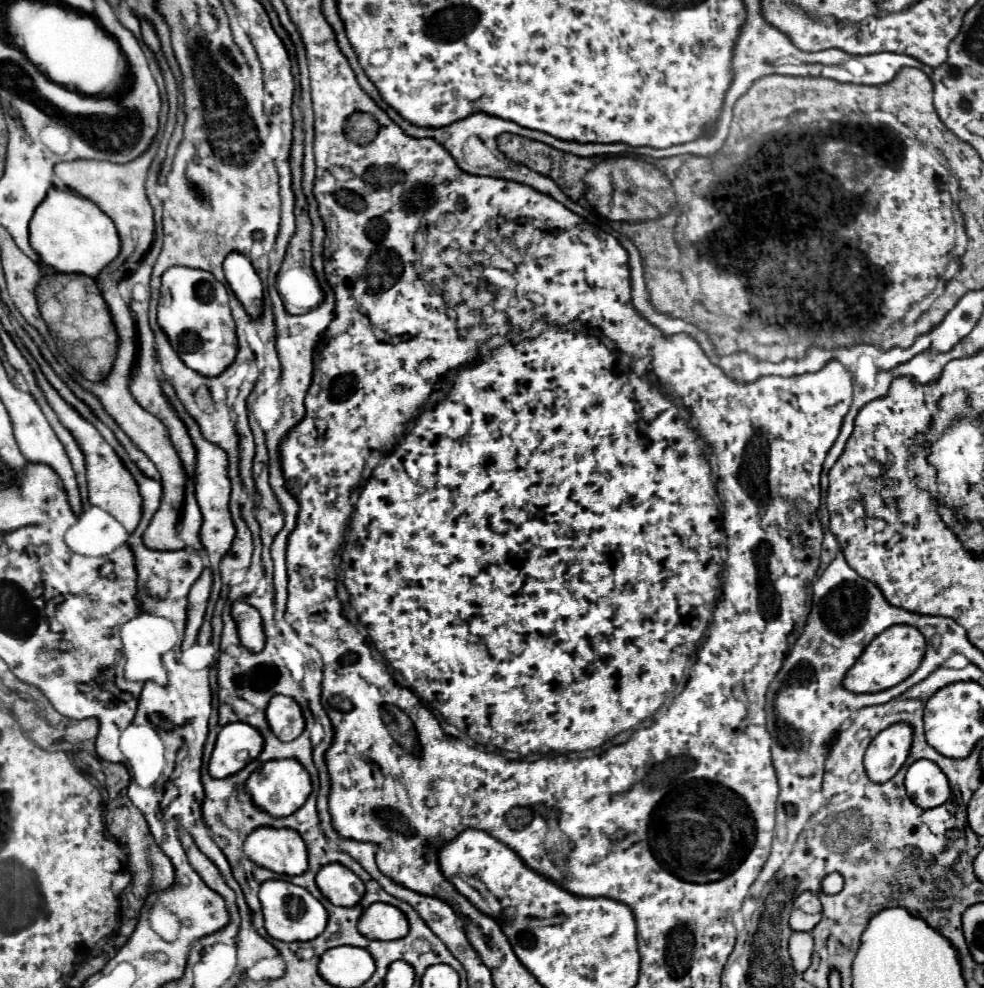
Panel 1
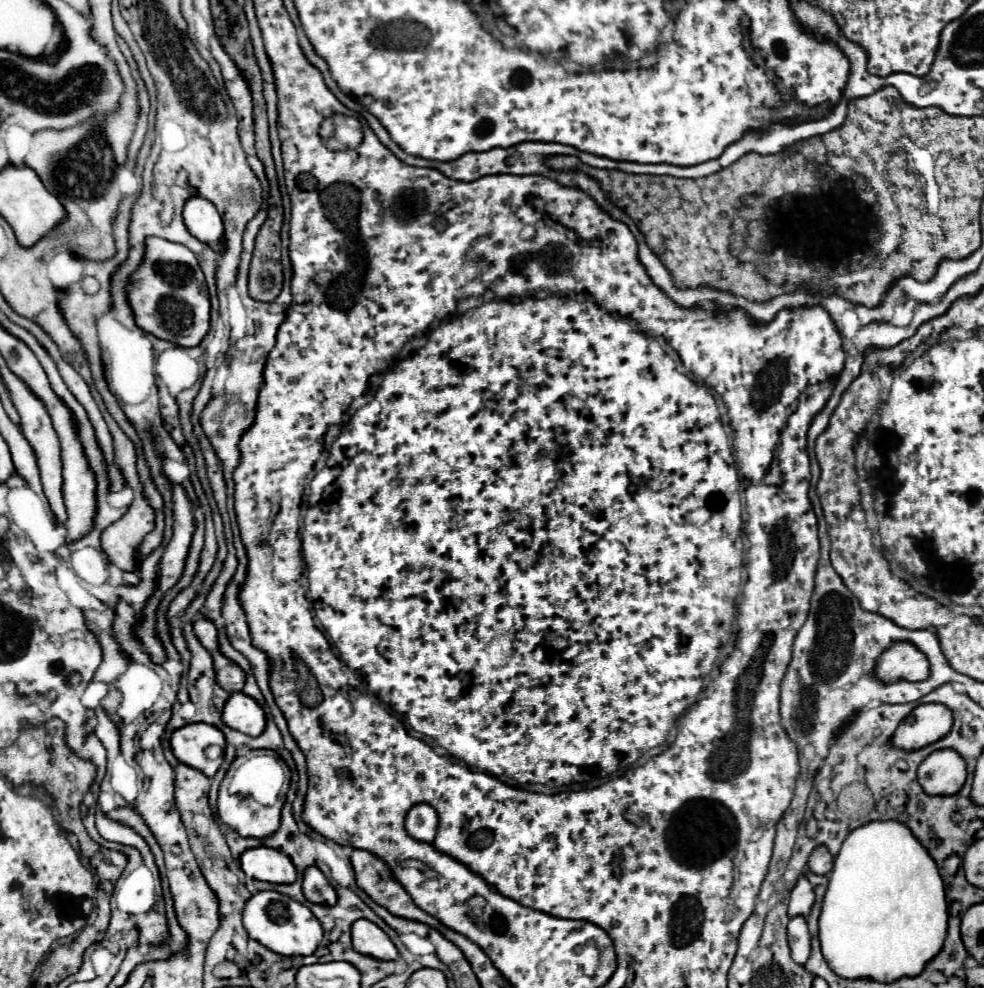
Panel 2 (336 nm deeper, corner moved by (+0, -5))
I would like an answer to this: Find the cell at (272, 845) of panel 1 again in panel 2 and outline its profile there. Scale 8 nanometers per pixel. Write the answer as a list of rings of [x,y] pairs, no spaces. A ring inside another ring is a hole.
[[[251,848],[241,856],[239,862],[247,878],[271,884],[293,884],[297,878],[293,862],[275,848]]]

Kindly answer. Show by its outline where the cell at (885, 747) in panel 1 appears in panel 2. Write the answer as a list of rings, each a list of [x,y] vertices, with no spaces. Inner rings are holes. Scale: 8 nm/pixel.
[[[943,704],[917,706],[897,728],[893,744],[903,750],[919,750],[949,734],[953,712]]]

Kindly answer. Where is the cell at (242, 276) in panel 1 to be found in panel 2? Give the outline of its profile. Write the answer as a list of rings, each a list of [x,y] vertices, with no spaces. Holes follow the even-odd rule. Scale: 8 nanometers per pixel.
[[[191,196],[183,206],[183,220],[195,238],[199,238],[209,246],[221,248],[223,222],[219,212],[209,200],[201,196]]]

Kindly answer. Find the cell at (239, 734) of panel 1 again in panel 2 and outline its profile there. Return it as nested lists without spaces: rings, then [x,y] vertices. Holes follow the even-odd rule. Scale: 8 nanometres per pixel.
[[[185,724],[171,734],[171,750],[173,754],[187,766],[205,772],[205,776],[215,776],[221,760],[207,760],[205,748],[217,744],[225,748],[225,736],[219,728],[211,724]]]

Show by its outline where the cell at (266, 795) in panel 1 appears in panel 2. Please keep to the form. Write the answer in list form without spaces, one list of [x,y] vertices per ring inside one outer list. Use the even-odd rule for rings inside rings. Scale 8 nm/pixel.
[[[251,750],[249,754],[245,756],[239,756],[237,760],[233,760],[233,764],[229,766],[223,782],[221,782],[221,788],[219,788],[219,800],[217,800],[217,814],[221,818],[221,822],[233,830],[237,830],[239,836],[245,836],[245,838],[267,838],[271,836],[273,832],[277,832],[279,828],[279,818],[281,818],[281,806],[283,806],[283,800],[277,800],[273,806],[263,806],[259,802],[255,802],[253,798],[247,798],[247,796],[231,796],[227,792],[229,788],[229,782],[235,774],[235,770],[249,758],[253,756],[261,756],[261,754],[273,754],[277,756],[275,752],[267,750]]]

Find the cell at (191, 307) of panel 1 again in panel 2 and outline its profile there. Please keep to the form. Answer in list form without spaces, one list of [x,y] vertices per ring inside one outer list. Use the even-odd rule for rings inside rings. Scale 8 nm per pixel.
[[[145,238],[145,256],[125,286],[135,324],[171,344],[197,346],[209,332],[209,292],[195,254],[183,244]]]

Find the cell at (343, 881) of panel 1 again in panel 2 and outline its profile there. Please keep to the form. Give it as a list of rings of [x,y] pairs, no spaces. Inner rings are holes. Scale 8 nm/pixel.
[[[311,866],[303,874],[303,894],[313,904],[333,906],[337,902],[337,894],[333,886],[327,882],[323,872],[317,866]]]

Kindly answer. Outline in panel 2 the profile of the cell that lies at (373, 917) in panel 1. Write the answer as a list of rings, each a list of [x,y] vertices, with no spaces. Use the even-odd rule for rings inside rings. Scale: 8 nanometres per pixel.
[[[357,920],[351,928],[353,948],[359,954],[377,958],[377,960],[397,960],[399,952],[389,940],[389,936],[369,920]]]

